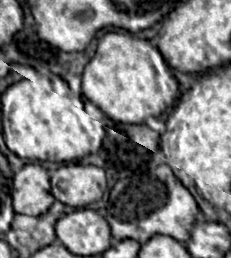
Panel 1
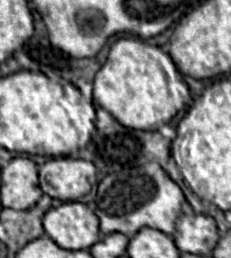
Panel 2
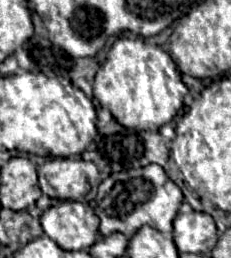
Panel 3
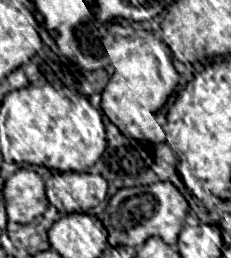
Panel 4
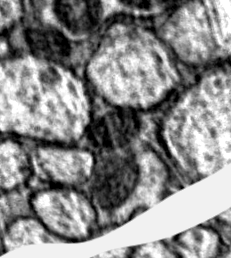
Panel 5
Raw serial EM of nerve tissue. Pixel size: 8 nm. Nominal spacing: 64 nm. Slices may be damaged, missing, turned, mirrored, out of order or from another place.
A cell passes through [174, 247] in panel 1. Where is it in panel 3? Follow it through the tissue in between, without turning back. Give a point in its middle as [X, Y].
[147, 249]

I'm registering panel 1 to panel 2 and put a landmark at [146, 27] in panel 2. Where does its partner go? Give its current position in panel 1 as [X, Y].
[135, 21]

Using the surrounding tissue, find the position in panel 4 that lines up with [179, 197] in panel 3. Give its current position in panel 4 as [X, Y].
[187, 210]

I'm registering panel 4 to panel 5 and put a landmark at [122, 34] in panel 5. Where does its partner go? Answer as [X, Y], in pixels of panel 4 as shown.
[121, 37]

